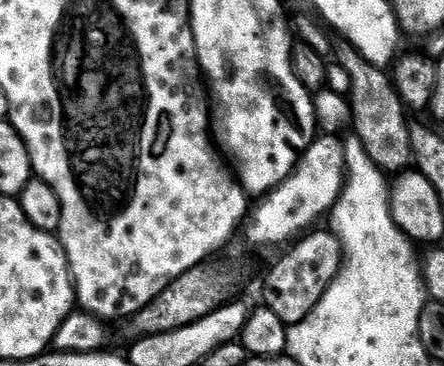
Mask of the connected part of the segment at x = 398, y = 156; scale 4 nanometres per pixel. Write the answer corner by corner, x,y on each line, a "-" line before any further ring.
342,46
339,62
343,69
347,69
347,77
351,77
351,89
347,96
351,112
351,127
363,141
363,149
371,161
386,173
400,173
413,163
411,149
411,123
405,120
407,108
401,102
392,78
382,68
371,65
353,47

